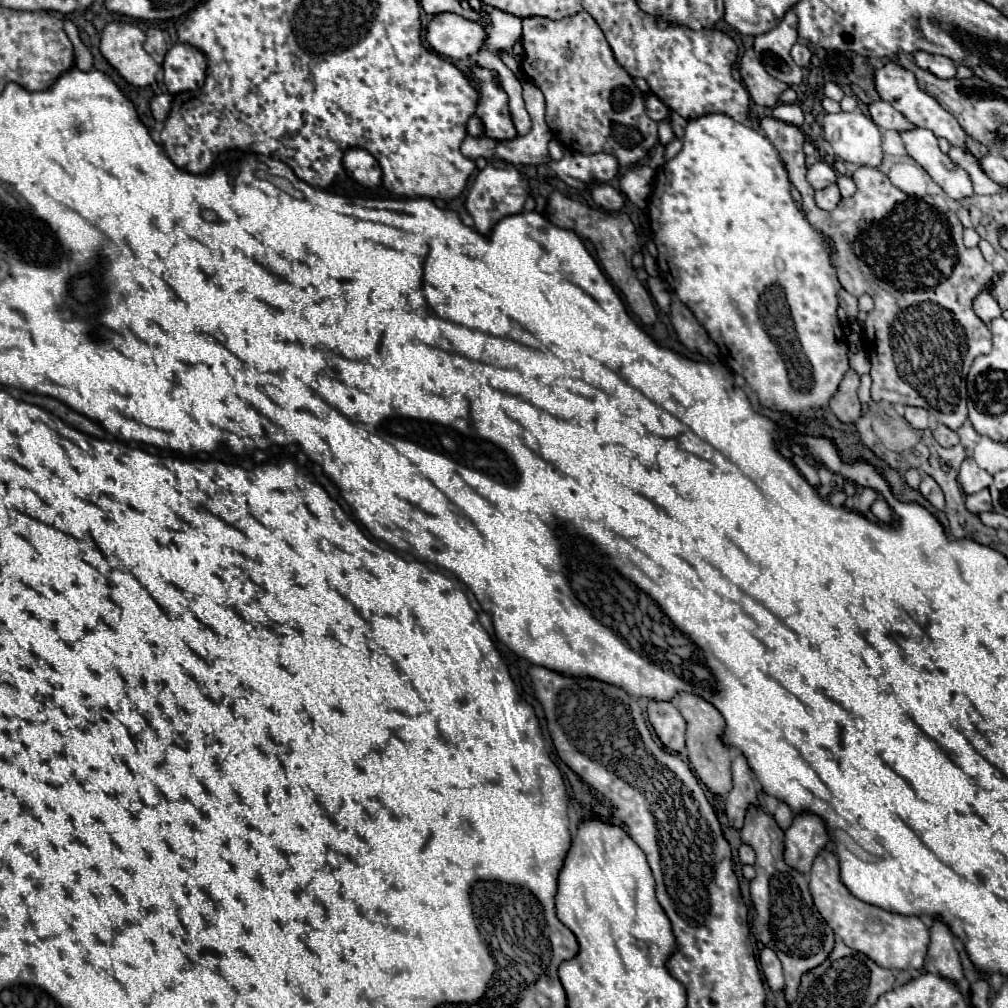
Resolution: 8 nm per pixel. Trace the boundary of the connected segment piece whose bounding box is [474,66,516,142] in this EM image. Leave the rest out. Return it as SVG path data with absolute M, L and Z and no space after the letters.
M476 66L474 74L476 74L478 90L480 90L476 116L484 124L484 134L498 142L516 138L516 128L514 128L510 112L508 112L508 98L498 88L498 82L494 78L496 74L492 70L486 70L480 66Z

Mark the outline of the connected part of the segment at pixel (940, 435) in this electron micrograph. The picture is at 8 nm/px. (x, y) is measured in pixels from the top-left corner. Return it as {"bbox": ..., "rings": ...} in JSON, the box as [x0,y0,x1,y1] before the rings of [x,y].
{"bbox":[934,424,960,448],"rings":[[[940,424],[940,426],[934,430],[934,438],[936,438],[936,442],[938,442],[940,446],[944,446],[944,448],[952,448],[952,446],[956,446],[956,444],[960,442],[958,434],[956,434],[954,430],[950,430],[948,426],[944,426],[944,424]]]}

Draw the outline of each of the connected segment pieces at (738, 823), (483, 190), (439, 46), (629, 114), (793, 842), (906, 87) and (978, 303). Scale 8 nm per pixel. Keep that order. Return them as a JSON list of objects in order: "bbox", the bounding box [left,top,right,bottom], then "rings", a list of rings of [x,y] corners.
[{"bbox":[726,752,758,830],"rings":[[[738,752],[732,758],[732,780],[734,780],[734,786],[726,794],[726,816],[728,816],[728,822],[740,830],[744,824],[748,804],[754,804],[758,800],[754,774],[752,774],[752,768],[748,766],[746,756],[742,756],[742,752]]]},{"bbox":[466,160,526,236],"rings":[[[490,160],[488,166],[484,170],[480,170],[480,174],[472,182],[468,196],[466,196],[466,210],[474,218],[474,226],[478,232],[488,236],[492,232],[494,224],[498,224],[506,214],[522,212],[526,198],[524,198],[524,194],[514,194],[514,188],[522,188],[522,190],[526,188],[526,182],[522,180],[522,176],[514,168],[514,164],[504,162],[504,160]]]},{"bbox":[428,14,486,60],"rings":[[[438,14],[428,24],[428,42],[440,56],[452,60],[474,58],[486,42],[486,30],[460,14]]]},{"bbox":[522,12,658,168],"rings":[[[578,12],[562,20],[524,18],[522,26],[526,52],[522,70],[546,98],[546,124],[554,132],[556,140],[560,140],[564,148],[580,154],[608,152],[618,158],[622,168],[632,168],[646,158],[648,152],[658,144],[658,124],[648,118],[642,92],[634,86],[630,74],[614,60],[614,54],[596,20],[588,12]]]},{"bbox":[784,812,828,874],"rings":[[[800,812],[794,816],[792,826],[784,832],[786,844],[786,862],[808,874],[816,854],[828,842],[828,828],[824,820],[814,812]]]},{"bbox":[874,60,966,146],"rings":[[[890,60],[888,64],[884,64],[880,70],[874,72],[874,86],[876,86],[876,92],[878,96],[884,100],[884,102],[890,102],[906,120],[910,120],[914,126],[920,126],[920,128],[930,128],[934,132],[936,138],[946,138],[950,142],[950,146],[966,146],[966,132],[962,130],[962,126],[958,124],[958,120],[948,112],[944,110],[938,100],[934,100],[934,96],[930,96],[928,92],[922,92],[918,88],[918,80],[916,76],[906,70],[900,62],[896,60]]]},{"bbox":[974,274,1002,324],"rings":[[[994,274],[986,286],[982,288],[982,292],[974,298],[974,312],[976,316],[984,322],[984,324],[990,324],[994,318],[1000,318],[1002,316],[1002,310],[1000,310],[1000,304],[998,300],[994,300],[994,294],[992,294],[992,286],[1000,280],[1000,274]]]}]

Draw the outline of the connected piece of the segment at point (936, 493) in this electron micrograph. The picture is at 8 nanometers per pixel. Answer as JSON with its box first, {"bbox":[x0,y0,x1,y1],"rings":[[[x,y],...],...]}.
{"bbox":[920,476,944,510],"rings":[[[924,476],[924,478],[922,478],[920,492],[922,492],[922,496],[924,496],[936,510],[944,510],[944,494],[942,494],[940,486],[938,486],[930,476]]]}

